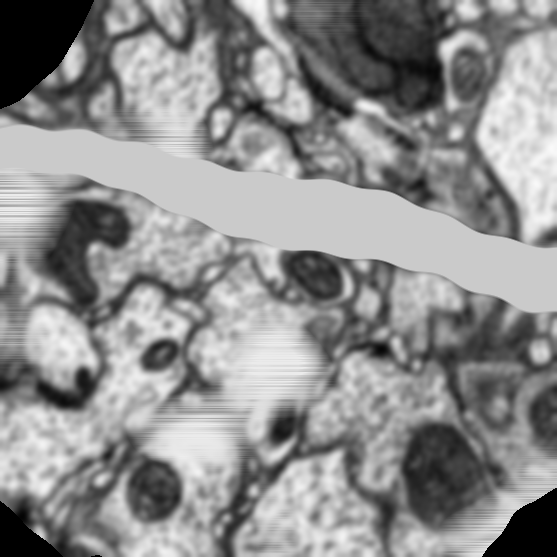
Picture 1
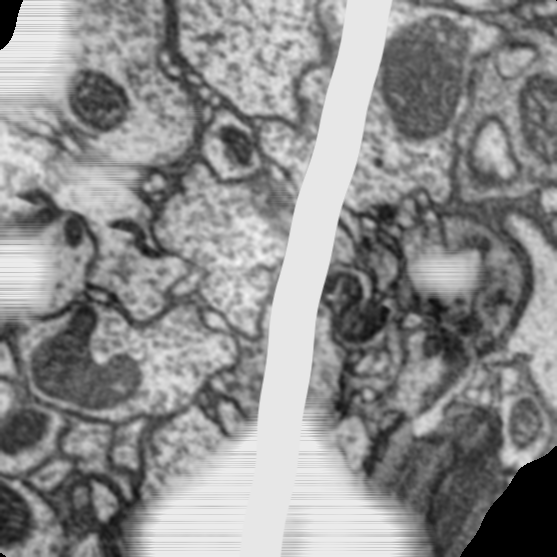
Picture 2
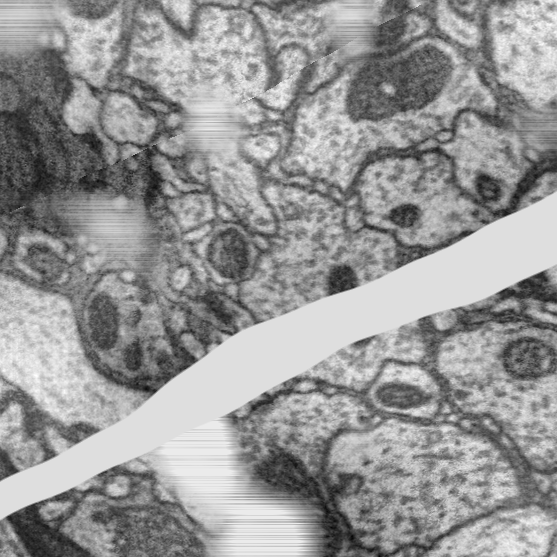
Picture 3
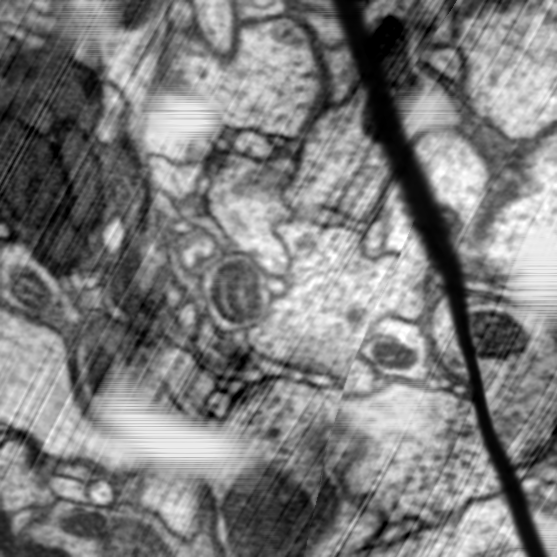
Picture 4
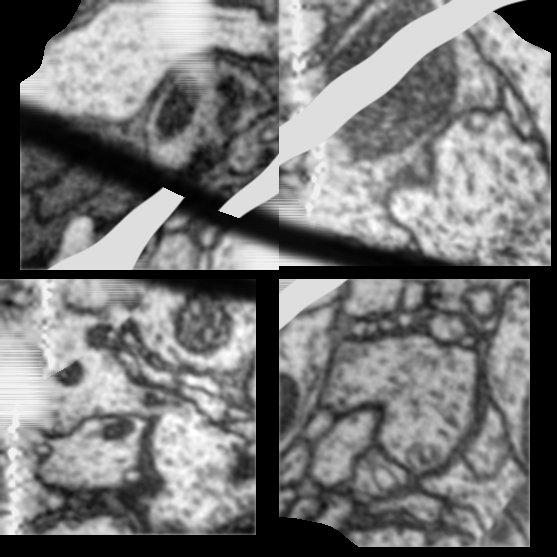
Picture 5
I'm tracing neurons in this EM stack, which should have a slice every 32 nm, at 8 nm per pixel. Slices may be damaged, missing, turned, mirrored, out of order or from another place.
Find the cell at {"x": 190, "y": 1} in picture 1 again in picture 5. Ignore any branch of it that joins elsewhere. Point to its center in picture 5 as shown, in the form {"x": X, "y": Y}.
{"x": 321, "y": 421}

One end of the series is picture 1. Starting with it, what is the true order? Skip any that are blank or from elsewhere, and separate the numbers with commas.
1, 2, 4, 5, 3

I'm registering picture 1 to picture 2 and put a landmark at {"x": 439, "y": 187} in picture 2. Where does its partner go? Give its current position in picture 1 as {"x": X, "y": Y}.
{"x": 435, "y": 373}

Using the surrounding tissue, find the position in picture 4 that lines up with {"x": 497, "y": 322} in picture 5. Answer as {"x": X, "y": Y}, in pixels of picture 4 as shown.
{"x": 297, "y": 168}

